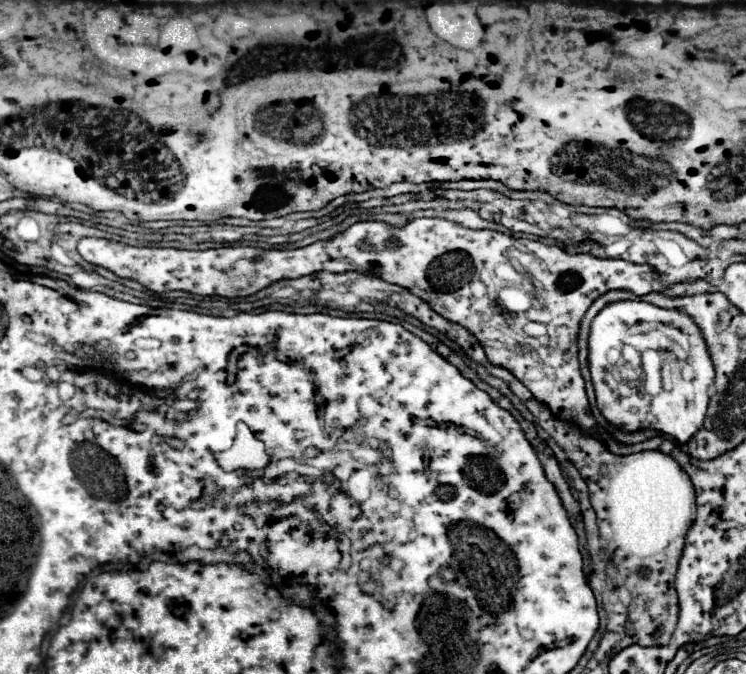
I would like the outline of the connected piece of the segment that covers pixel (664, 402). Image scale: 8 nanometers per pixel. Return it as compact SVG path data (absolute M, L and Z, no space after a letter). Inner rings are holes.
M642 299L608 303L592 321L588 367L592 373L598 407L612 425L624 431L656 429L672 435L678 443L686 443L702 427L710 399L708 387L716 377L714 363L698 325L682 309L662 309ZM624 345L640 345L640 351L654 349L664 357L662 391L656 397L646 393L644 389L636 389L632 395L624 397L608 385L608 375L614 367L608 361L608 351L620 351Z

